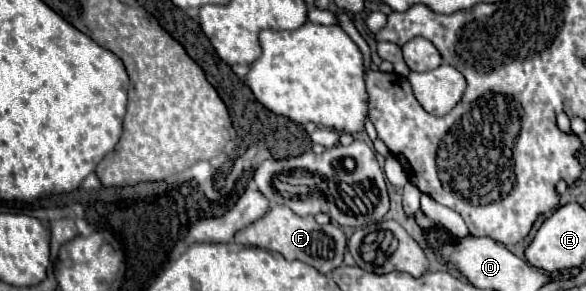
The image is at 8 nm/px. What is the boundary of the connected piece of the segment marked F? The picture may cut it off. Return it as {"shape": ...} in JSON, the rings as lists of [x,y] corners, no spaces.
{"shape":[[[272,205],[264,217],[238,231],[234,241],[246,247],[262,247],[262,249],[278,251],[286,259],[304,261],[306,265],[312,265],[324,275],[342,265],[342,257],[346,251],[346,237],[340,227],[332,223],[318,225],[314,217],[298,217],[294,211],[286,209],[286,205]]]}

